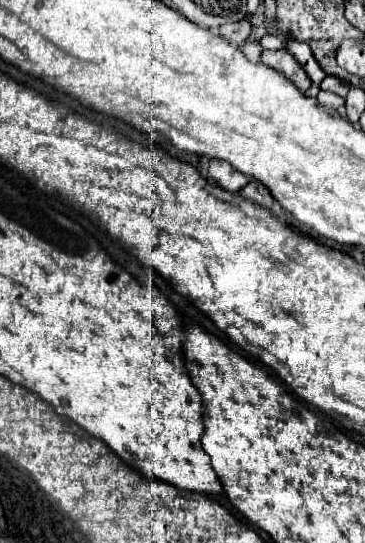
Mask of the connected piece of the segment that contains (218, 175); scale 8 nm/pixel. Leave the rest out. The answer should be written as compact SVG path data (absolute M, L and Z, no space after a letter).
M210 160L208 166L208 174L212 176L212 180L224 188L224 190L240 190L242 186L246 186L250 182L250 178L246 174L240 174L234 166L230 166L228 162L220 162L220 160Z

